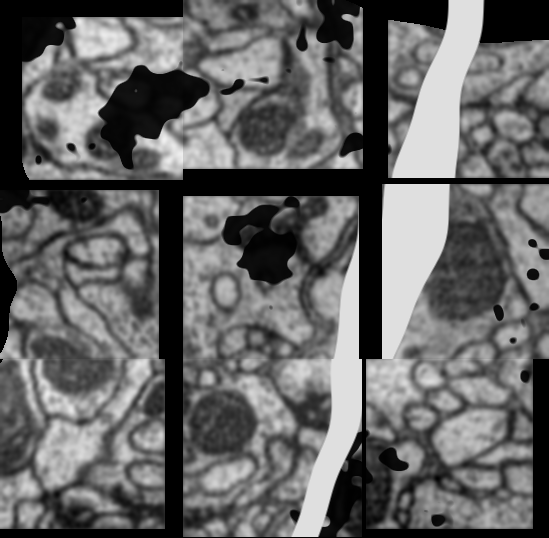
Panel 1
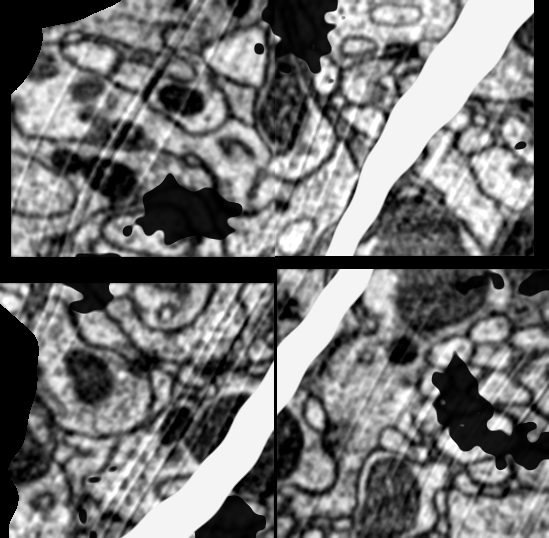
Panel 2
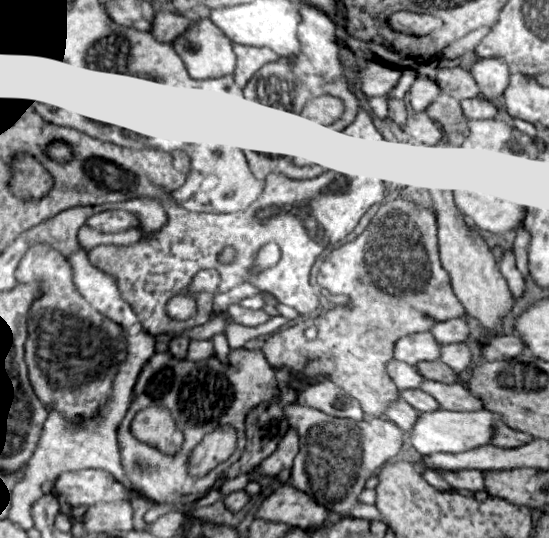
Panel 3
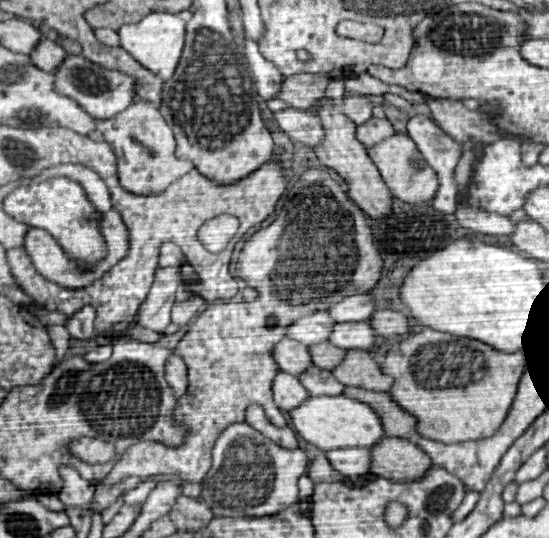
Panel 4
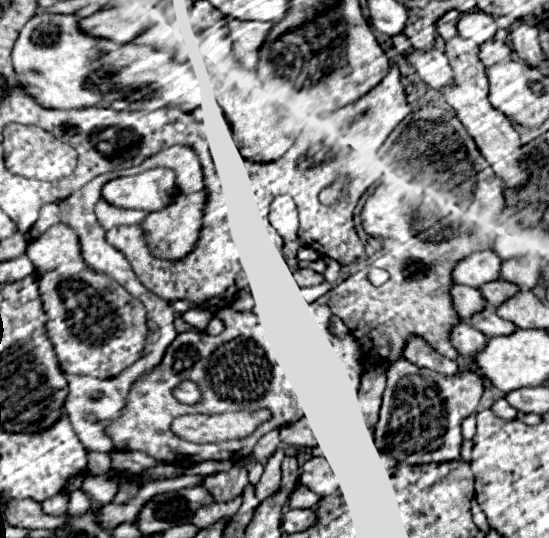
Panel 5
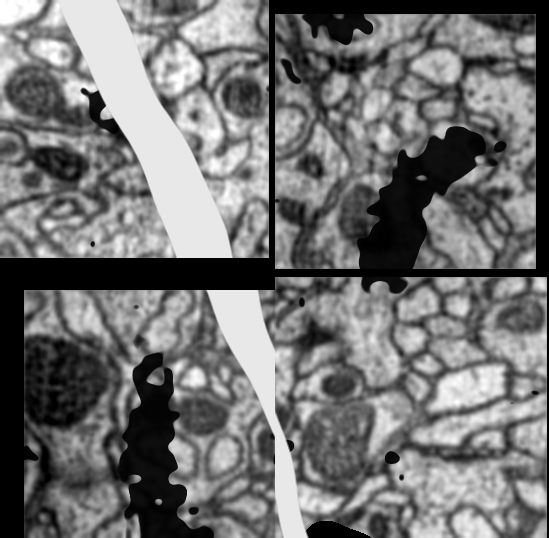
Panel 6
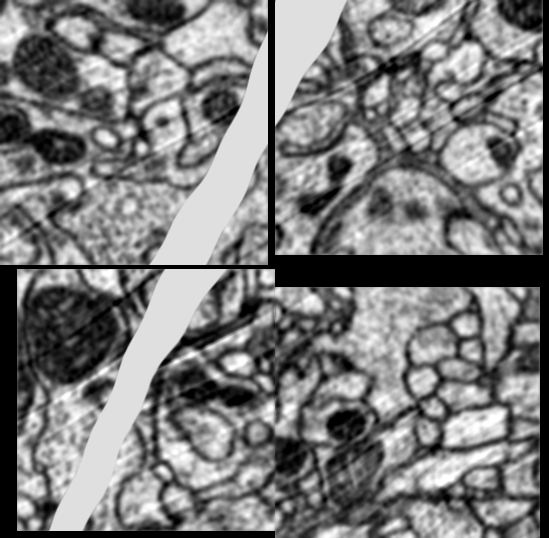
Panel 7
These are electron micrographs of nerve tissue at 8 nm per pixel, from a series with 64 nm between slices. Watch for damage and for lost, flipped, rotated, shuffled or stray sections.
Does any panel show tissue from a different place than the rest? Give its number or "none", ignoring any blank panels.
none

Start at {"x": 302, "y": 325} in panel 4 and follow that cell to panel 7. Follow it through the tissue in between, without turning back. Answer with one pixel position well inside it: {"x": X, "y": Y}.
{"x": 433, "y": 344}

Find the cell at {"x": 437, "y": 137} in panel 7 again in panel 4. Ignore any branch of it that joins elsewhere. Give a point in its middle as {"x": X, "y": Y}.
{"x": 340, "y": 151}

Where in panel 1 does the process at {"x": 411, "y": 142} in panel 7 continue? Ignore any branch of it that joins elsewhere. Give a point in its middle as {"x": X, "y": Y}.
{"x": 476, "y": 172}

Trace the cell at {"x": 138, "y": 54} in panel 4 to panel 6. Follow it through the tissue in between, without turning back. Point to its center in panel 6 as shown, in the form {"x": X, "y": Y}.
{"x": 234, "y": 22}

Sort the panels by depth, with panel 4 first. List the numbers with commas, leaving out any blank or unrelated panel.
4, 2, 5, 1, 3, 6, 7

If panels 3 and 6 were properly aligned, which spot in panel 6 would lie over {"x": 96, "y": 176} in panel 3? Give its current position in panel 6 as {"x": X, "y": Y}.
{"x": 44, "y": 166}

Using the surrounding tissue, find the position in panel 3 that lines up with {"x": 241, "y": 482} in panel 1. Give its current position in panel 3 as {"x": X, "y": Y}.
{"x": 217, "y": 465}

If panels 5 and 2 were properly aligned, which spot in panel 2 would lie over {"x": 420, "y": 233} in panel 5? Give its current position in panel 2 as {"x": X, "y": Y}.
{"x": 413, "y": 313}

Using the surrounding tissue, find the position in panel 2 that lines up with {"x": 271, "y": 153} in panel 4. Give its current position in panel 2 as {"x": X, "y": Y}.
{"x": 336, "y": 150}

